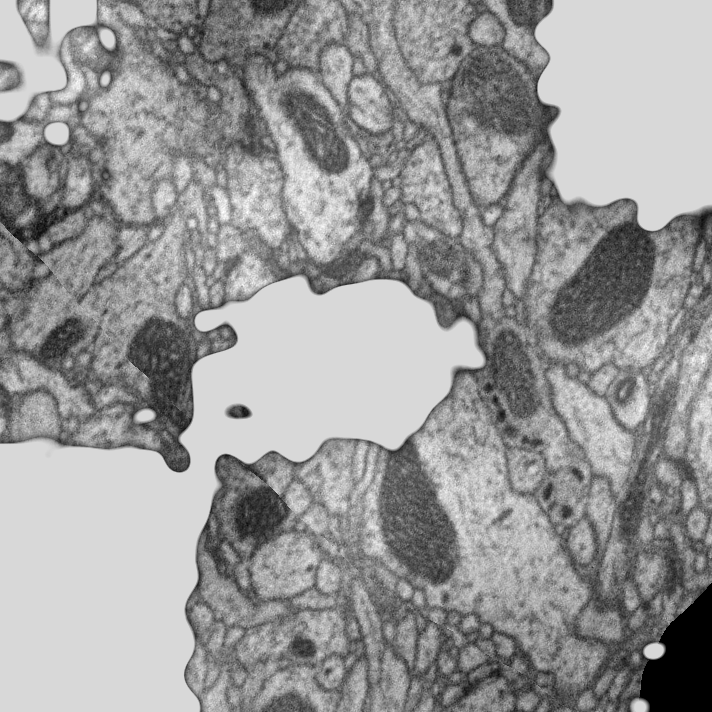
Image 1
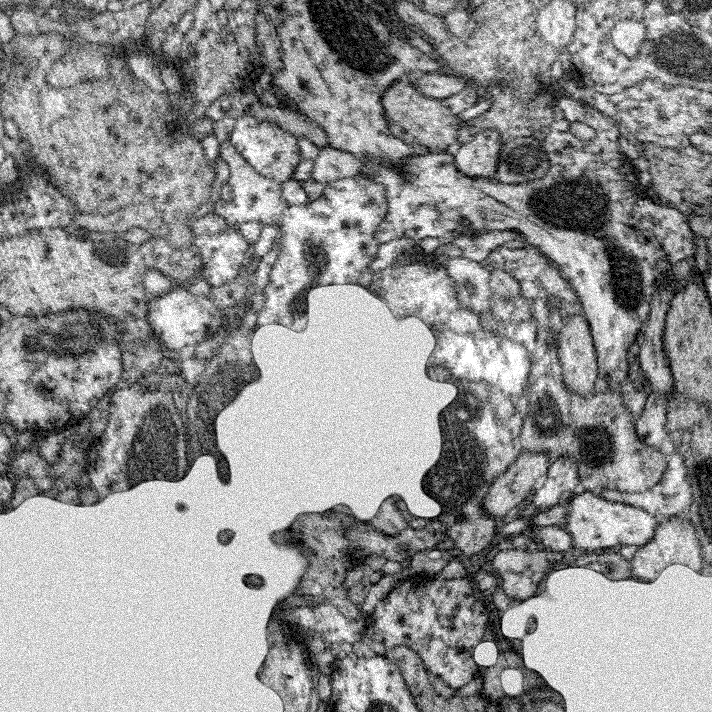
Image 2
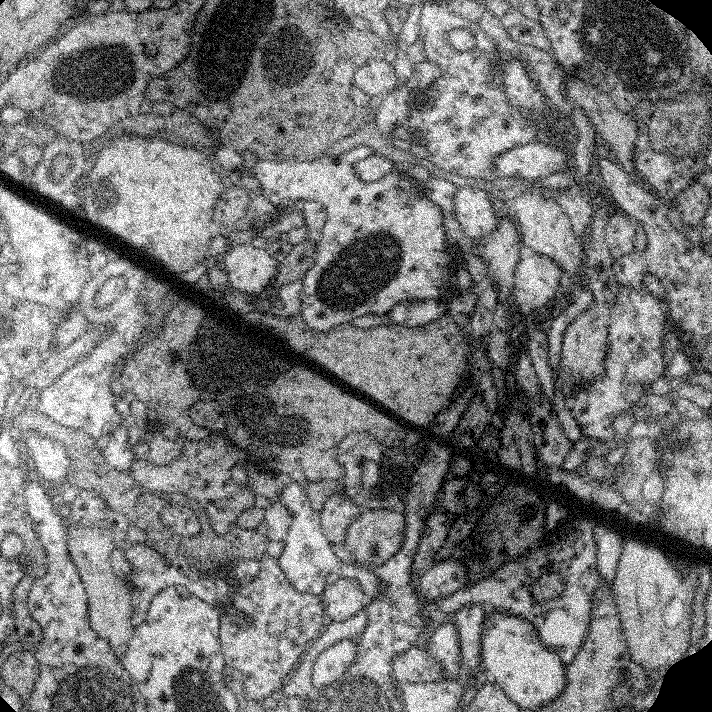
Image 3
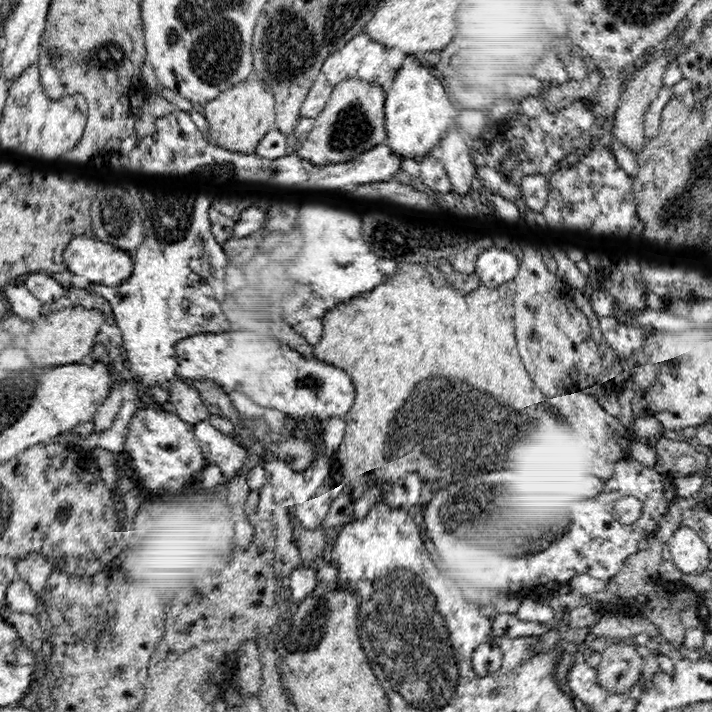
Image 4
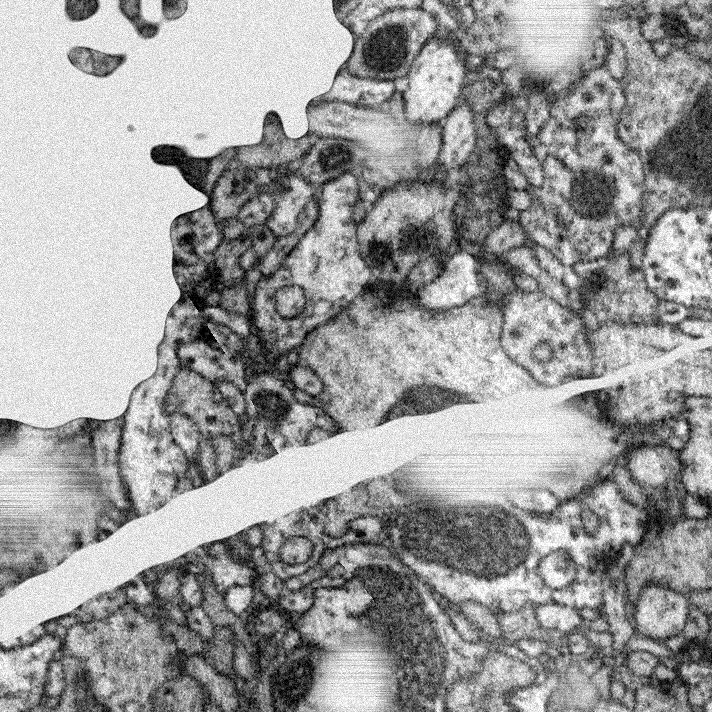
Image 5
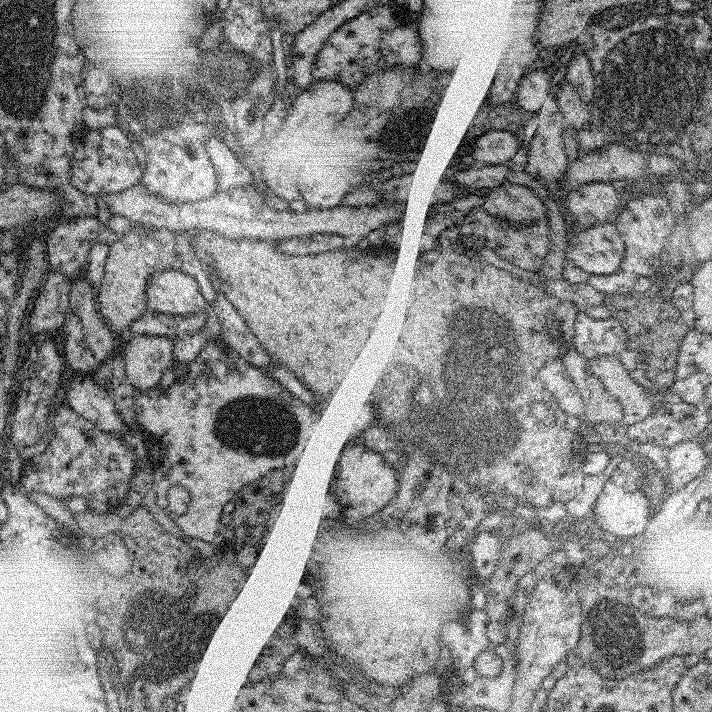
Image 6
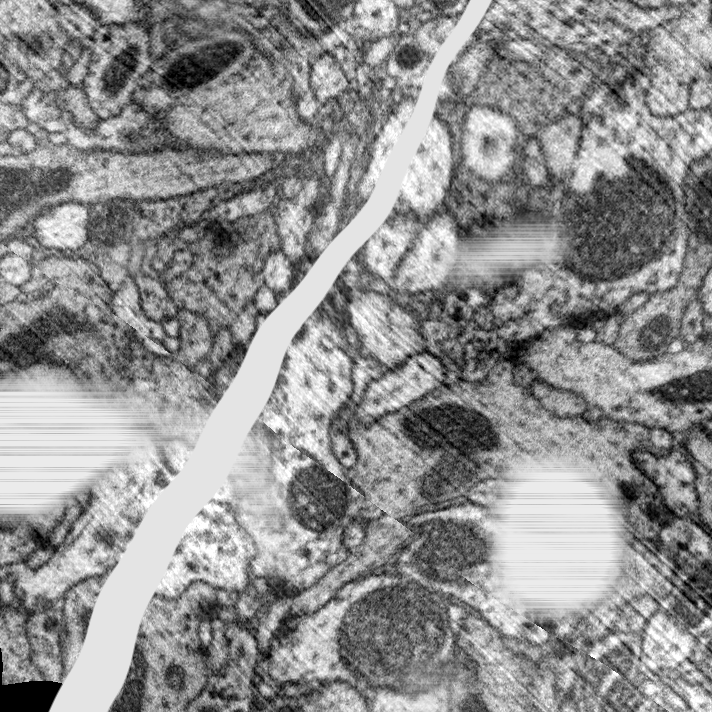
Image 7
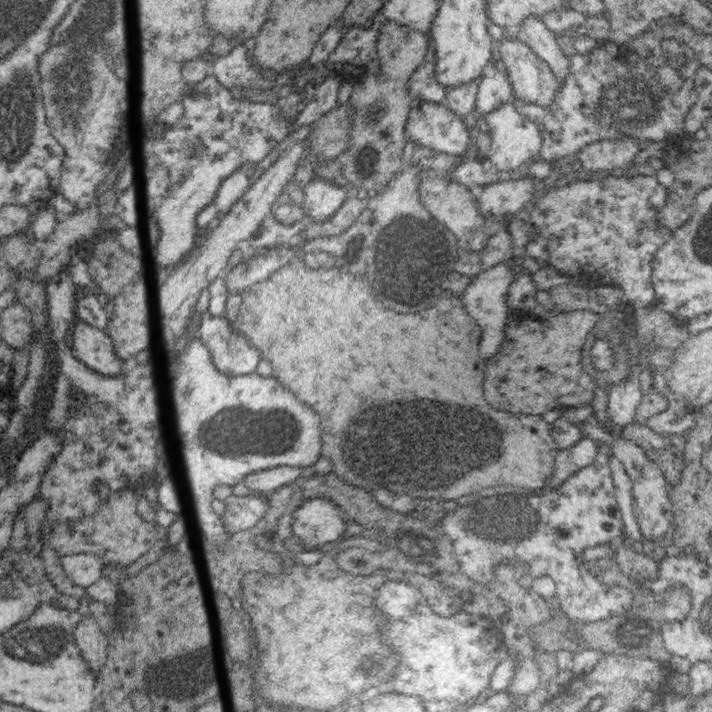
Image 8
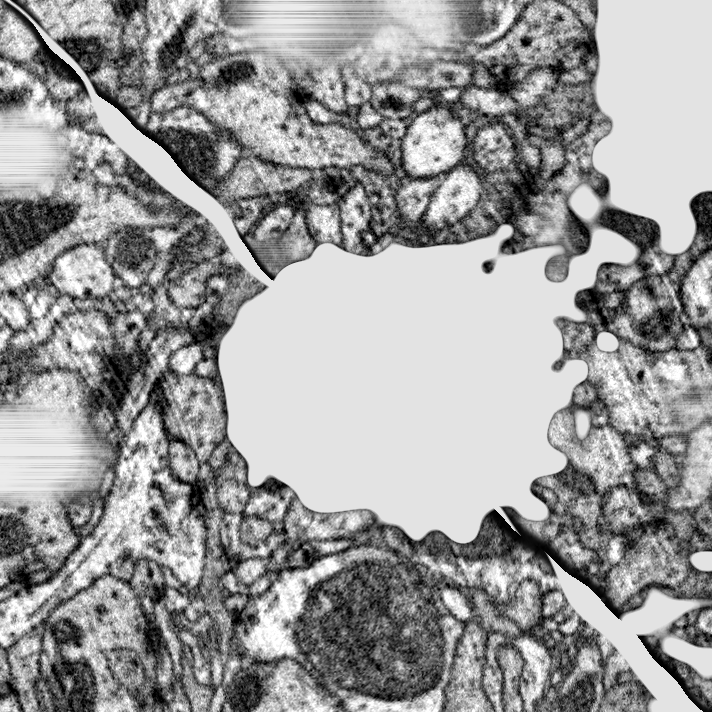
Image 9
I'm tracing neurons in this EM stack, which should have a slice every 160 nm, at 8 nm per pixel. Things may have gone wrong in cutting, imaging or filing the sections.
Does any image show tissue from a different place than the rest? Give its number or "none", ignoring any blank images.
1

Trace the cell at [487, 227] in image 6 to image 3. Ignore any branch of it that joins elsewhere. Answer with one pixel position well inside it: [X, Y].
[336, 517]

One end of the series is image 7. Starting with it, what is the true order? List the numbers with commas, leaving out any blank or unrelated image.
7, 9, 5, 4, 2, 8, 3, 6

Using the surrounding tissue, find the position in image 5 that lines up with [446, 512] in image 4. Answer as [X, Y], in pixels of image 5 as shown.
[421, 534]

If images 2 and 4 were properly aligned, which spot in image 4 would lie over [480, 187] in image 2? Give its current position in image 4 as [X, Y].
[152, 260]

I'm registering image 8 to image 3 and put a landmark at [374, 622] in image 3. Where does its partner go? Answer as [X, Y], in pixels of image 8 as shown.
[530, 156]

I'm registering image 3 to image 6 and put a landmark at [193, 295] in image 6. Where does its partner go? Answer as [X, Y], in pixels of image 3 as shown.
[504, 310]

